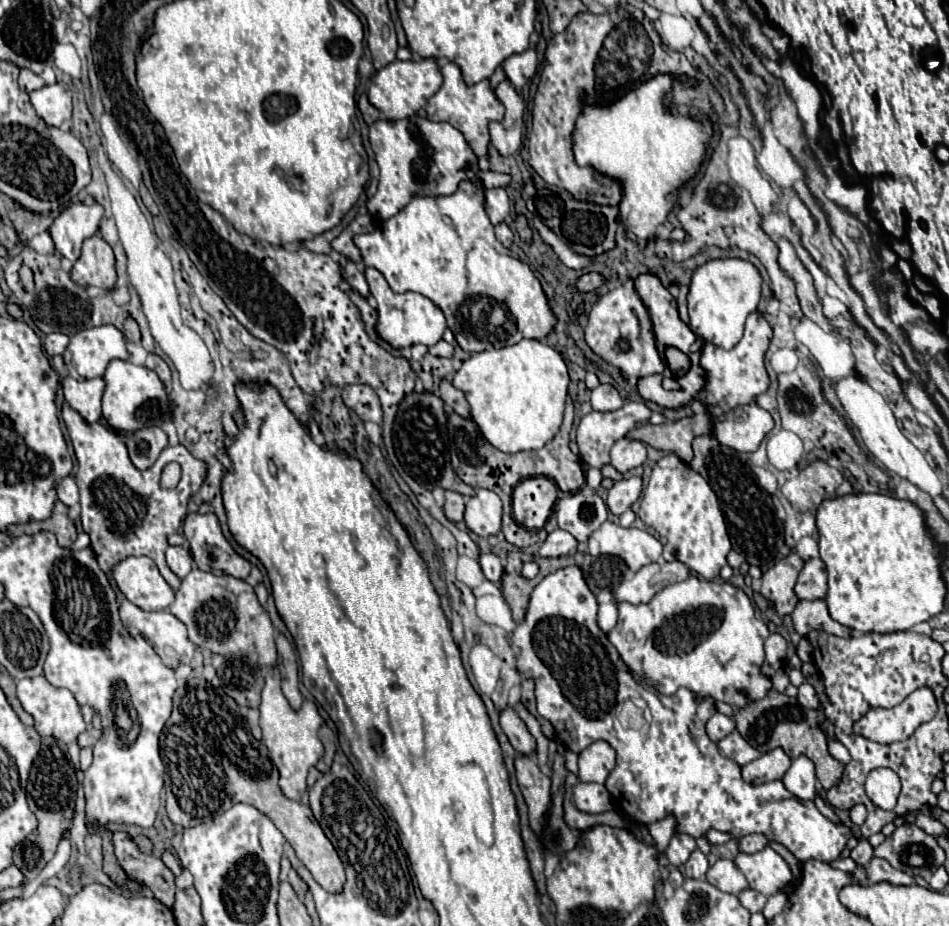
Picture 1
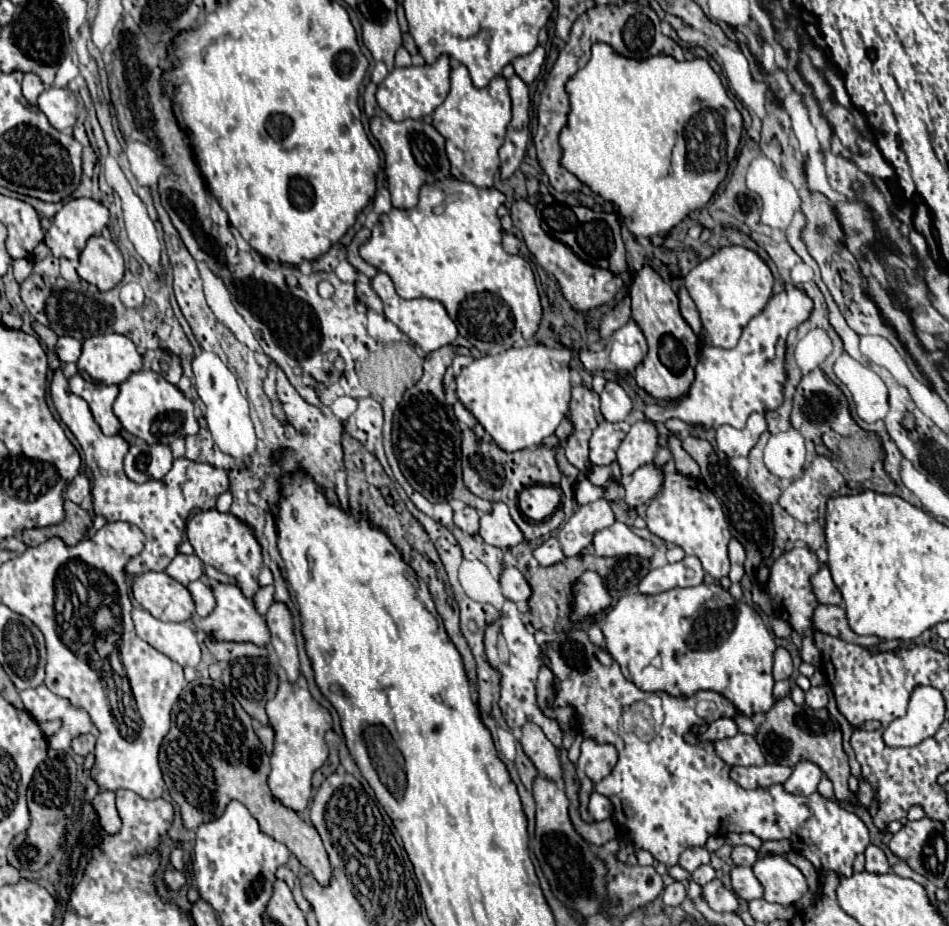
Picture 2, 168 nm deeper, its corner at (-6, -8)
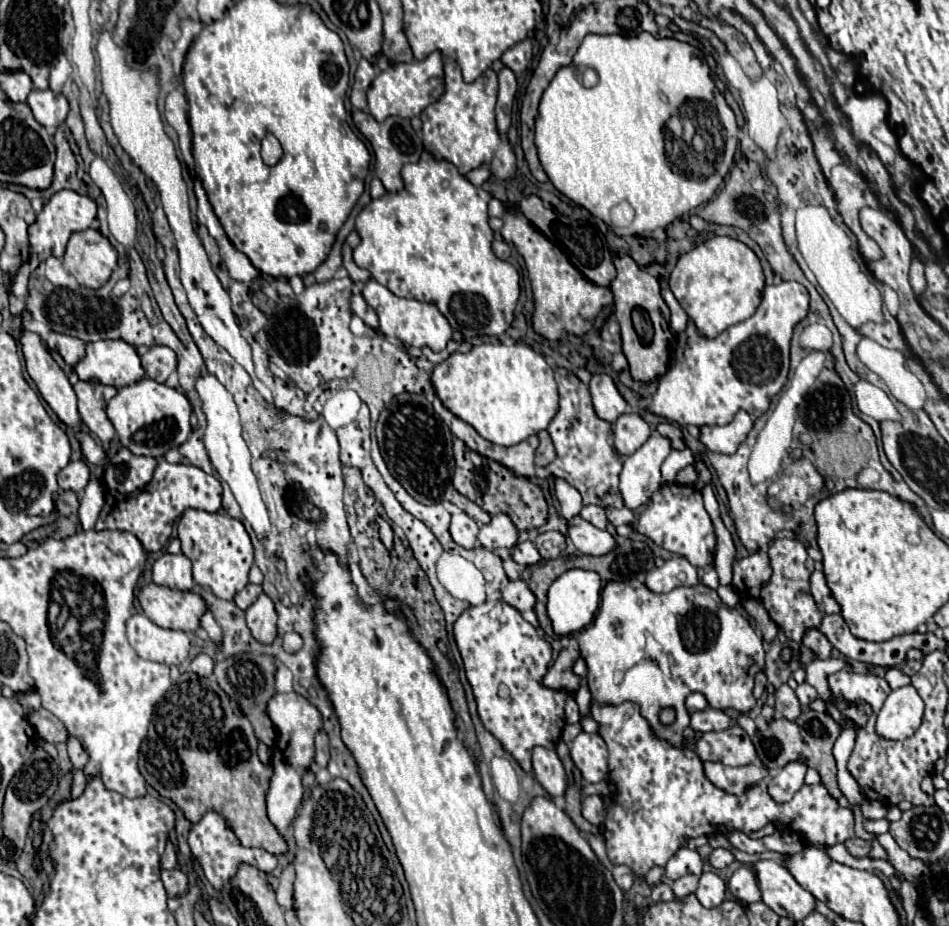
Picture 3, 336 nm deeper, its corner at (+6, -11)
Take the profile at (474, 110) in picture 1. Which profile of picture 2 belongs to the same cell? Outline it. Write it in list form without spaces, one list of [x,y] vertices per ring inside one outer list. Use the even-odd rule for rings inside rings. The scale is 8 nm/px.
[[[458,66],[450,74],[450,92],[446,100],[434,110],[434,128],[446,140],[446,156],[450,160],[450,172],[456,180],[466,180],[476,186],[492,186],[500,168],[498,150],[504,142],[506,126],[510,122],[510,94],[506,78],[494,76],[488,86],[476,88],[470,80],[468,68]]]

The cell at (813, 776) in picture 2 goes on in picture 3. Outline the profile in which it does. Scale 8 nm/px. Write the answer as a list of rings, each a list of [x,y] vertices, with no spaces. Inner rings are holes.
[[[792,761],[786,767],[772,773],[772,779],[768,781],[768,791],[772,799],[778,803],[786,803],[794,797],[794,793],[804,785],[806,765],[800,761]]]

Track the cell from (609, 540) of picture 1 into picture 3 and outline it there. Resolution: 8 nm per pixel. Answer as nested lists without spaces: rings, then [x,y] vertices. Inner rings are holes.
[[[580,517],[570,519],[568,529],[574,547],[584,555],[606,555],[616,547],[616,539],[606,529],[592,527]]]

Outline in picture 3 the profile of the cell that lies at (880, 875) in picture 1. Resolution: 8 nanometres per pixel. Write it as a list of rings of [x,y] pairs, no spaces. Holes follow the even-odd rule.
[[[858,837],[848,839],[848,843],[844,843],[844,845],[846,845],[848,853],[854,855],[854,857],[866,857],[868,851],[870,851],[870,843],[868,843],[868,841],[862,841],[862,839],[858,839]]]

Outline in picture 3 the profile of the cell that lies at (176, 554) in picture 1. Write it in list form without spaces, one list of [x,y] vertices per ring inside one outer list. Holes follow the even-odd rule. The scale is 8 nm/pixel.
[[[164,553],[152,567],[152,579],[158,585],[166,585],[170,589],[190,591],[194,587],[192,561],[184,555]]]

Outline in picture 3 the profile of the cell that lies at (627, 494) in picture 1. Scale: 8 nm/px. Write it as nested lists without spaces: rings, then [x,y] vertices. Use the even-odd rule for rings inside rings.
[[[654,433],[634,455],[624,459],[620,473],[620,495],[632,511],[648,503],[652,493],[662,487],[660,465],[672,451],[670,441]]]

